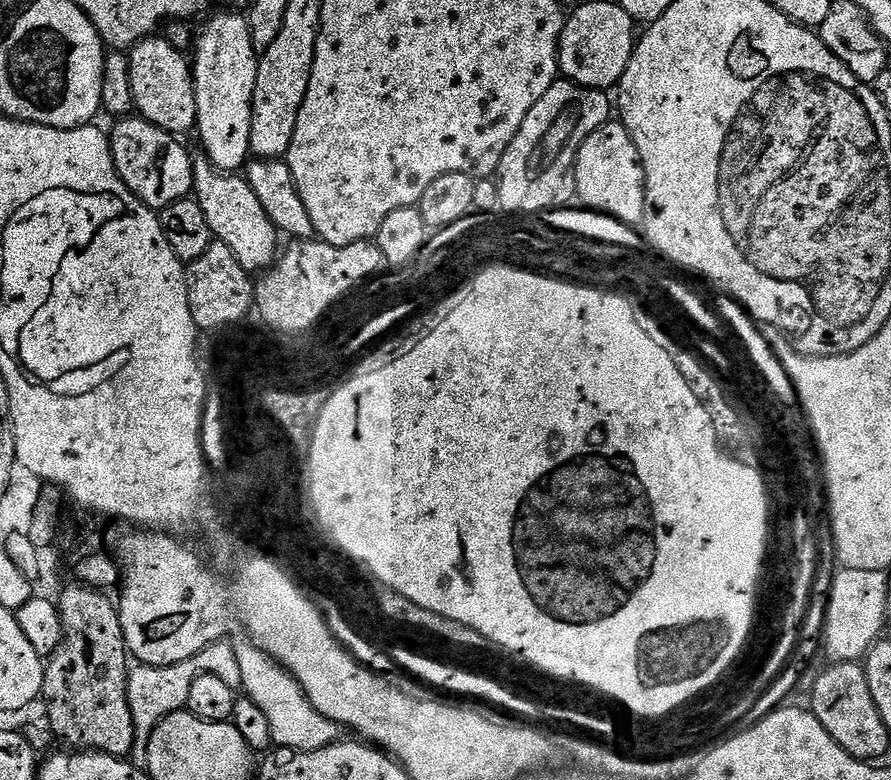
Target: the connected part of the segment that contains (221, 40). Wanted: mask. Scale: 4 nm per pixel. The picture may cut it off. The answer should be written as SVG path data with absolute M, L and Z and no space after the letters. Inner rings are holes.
M220 10L212 15L200 29L195 29L194 47L190 53L196 99L194 132L200 135L205 159L220 172L234 174L247 165L252 150L250 122L260 56L254 50L247 15L236 10Z

